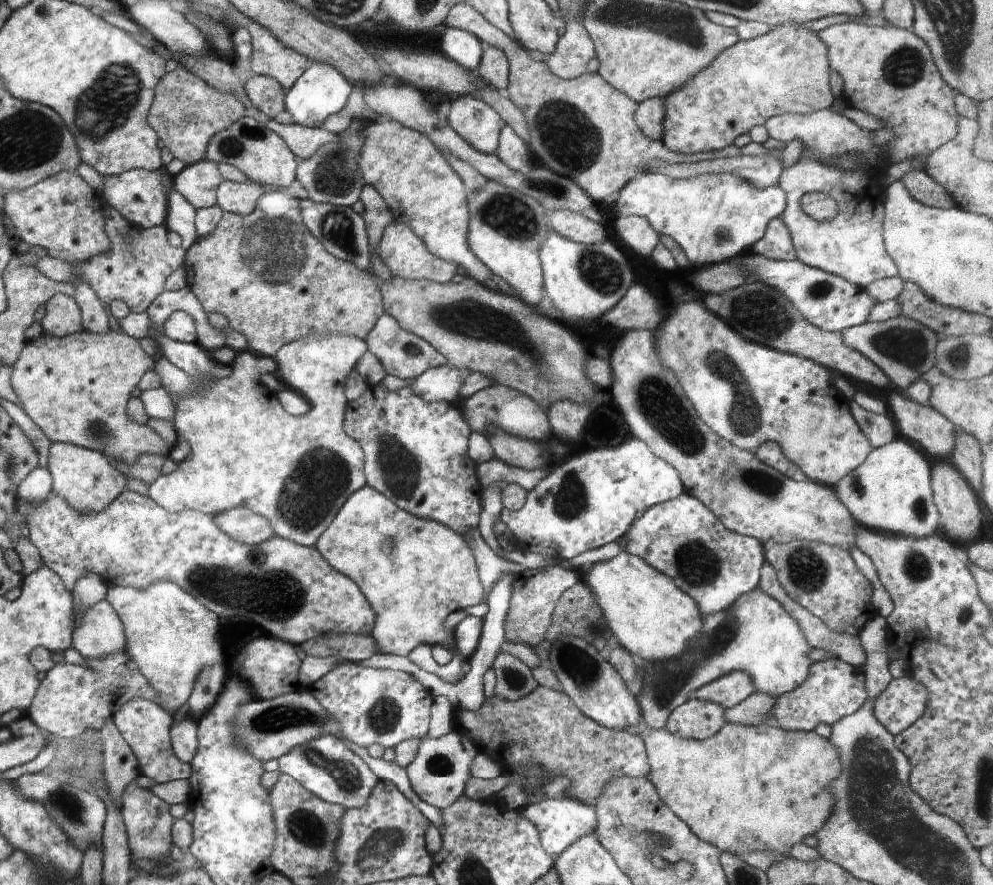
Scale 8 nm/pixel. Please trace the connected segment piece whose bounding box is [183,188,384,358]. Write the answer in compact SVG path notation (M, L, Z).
M267 188L267 191L258 198L256 208L249 215L242 216L223 212L218 226L208 236L198 238L193 246L190 246L185 251L185 262L183 265L186 266L186 281L190 292L196 296L205 313L218 312L218 314L226 316L229 327L246 337L247 350L258 354L258 356L274 358L274 355L282 346L288 344L288 342L296 342L300 338L306 338L306 335L332 336L332 334L343 334L344 336L353 336L365 341L378 318L384 314L384 305L379 291L379 286L382 282L380 278L376 277L372 271L366 272L366 270L360 270L356 264L332 256L322 246L322 243L318 242L318 239L310 234L309 229L302 222L300 202L300 199L293 198L284 189Z

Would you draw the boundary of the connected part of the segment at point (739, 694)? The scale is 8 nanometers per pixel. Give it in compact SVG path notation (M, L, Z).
M734 670L724 674L714 682L698 688L694 694L696 699L712 700L725 708L732 708L754 694L754 682L744 670Z

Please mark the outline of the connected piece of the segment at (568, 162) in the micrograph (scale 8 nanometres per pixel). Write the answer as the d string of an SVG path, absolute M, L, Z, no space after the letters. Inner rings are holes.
M456 4L448 12L443 27L466 30L466 32L477 36L484 46L494 46L494 48L499 48L506 54L509 62L509 81L505 88L505 95L526 116L528 126L530 126L530 134L532 134L530 144L528 145L530 150L533 151L532 154L536 154L551 171L555 171L556 174L573 180L595 203L612 200L613 197L620 194L620 190L636 174L644 172L644 168L650 166L648 162L664 160L666 164L668 162L670 164L693 163L710 160L711 158L723 158L741 154L738 147L732 144L720 150L682 155L666 148L661 140L650 140L650 138L640 132L638 124L634 120L637 102L634 102L630 96L626 96L620 90L612 88L598 73L586 72L582 76L578 76L578 78L566 80L560 78L546 66L546 62L538 60L522 45L512 40L510 36L506 36L504 32L492 26L492 23L488 22L478 10L474 10L470 4Z

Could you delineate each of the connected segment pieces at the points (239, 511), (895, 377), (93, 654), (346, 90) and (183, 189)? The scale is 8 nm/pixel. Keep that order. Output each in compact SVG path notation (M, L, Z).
M243 506L214 515L214 522L224 534L250 546L260 544L275 536L266 518L262 518L260 514L254 514Z
M897 316L885 321L864 323L842 330L842 342L874 362L891 380L892 387L906 390L912 382L920 380L934 366L936 360L936 344L939 338L936 330L916 322L906 316Z
M106 600L82 610L78 604L72 648L83 658L106 658L125 650L125 628L120 616Z
M312 62L312 66L286 92L284 108L292 116L295 124L320 127L328 116L338 114L346 106L348 96L353 88L354 84L350 84L344 78L344 74L340 74L334 66L330 66L326 62Z
M206 159L187 165L171 179L174 188L196 210L216 205L216 188L224 182L218 163Z

